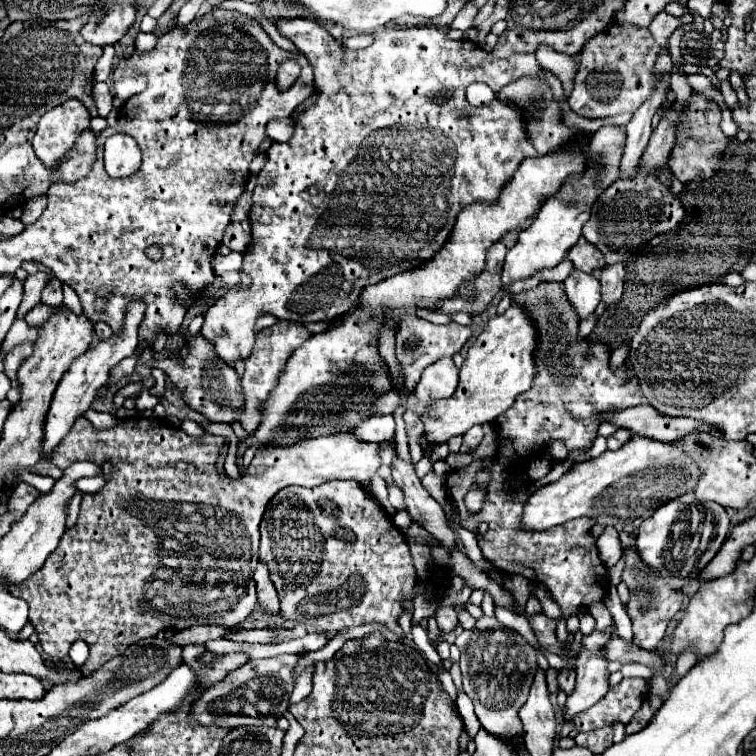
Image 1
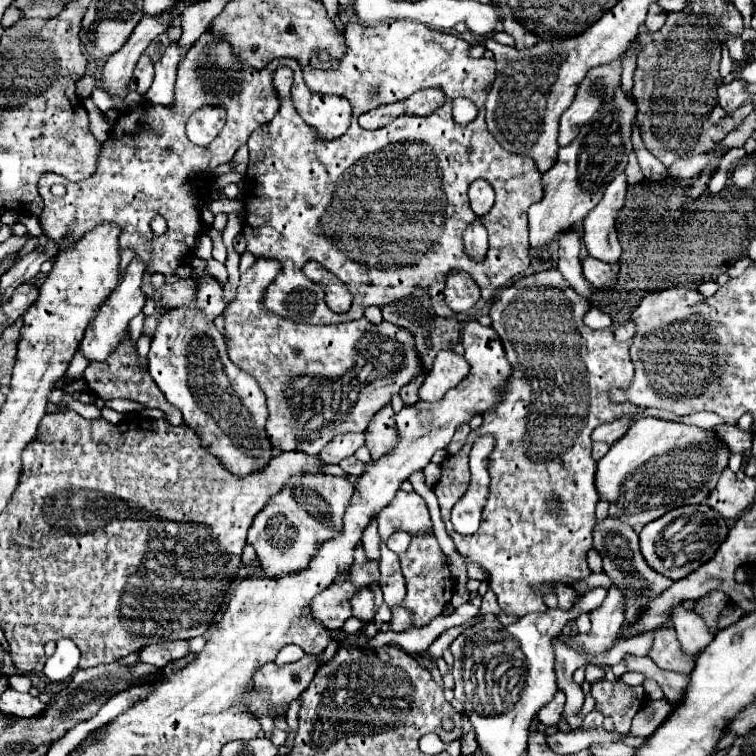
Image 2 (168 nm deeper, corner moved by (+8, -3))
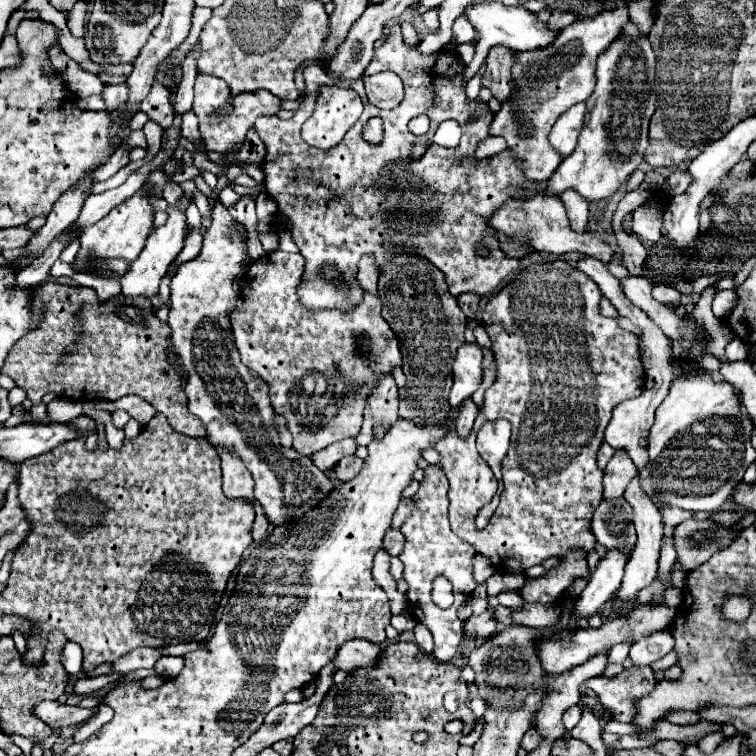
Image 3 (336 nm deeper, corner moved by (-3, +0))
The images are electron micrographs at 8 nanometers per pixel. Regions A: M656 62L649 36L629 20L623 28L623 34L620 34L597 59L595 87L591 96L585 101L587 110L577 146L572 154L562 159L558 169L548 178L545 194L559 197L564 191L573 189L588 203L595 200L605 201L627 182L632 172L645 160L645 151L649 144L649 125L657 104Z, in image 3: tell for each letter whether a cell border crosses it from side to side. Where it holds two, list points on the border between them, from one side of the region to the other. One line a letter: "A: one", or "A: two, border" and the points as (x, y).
A: one

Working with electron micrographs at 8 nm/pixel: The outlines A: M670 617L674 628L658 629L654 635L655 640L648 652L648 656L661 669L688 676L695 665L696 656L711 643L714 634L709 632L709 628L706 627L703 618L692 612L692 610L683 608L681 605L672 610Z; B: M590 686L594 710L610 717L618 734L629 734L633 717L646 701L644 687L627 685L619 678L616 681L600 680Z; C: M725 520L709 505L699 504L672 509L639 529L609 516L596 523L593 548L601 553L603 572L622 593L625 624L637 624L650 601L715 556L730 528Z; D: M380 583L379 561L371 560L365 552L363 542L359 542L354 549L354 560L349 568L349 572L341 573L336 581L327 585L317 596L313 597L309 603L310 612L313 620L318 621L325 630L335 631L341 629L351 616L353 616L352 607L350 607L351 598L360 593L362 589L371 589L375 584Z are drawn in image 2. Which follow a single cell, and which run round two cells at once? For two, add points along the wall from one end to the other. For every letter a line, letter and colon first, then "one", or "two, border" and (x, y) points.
A: two, border (674, 627), (680, 649), (686, 654), (695, 656)
B: one
C: two, border (639, 529), (637, 532), (639, 550), (644, 560), (655, 570), (673, 581)
D: one

